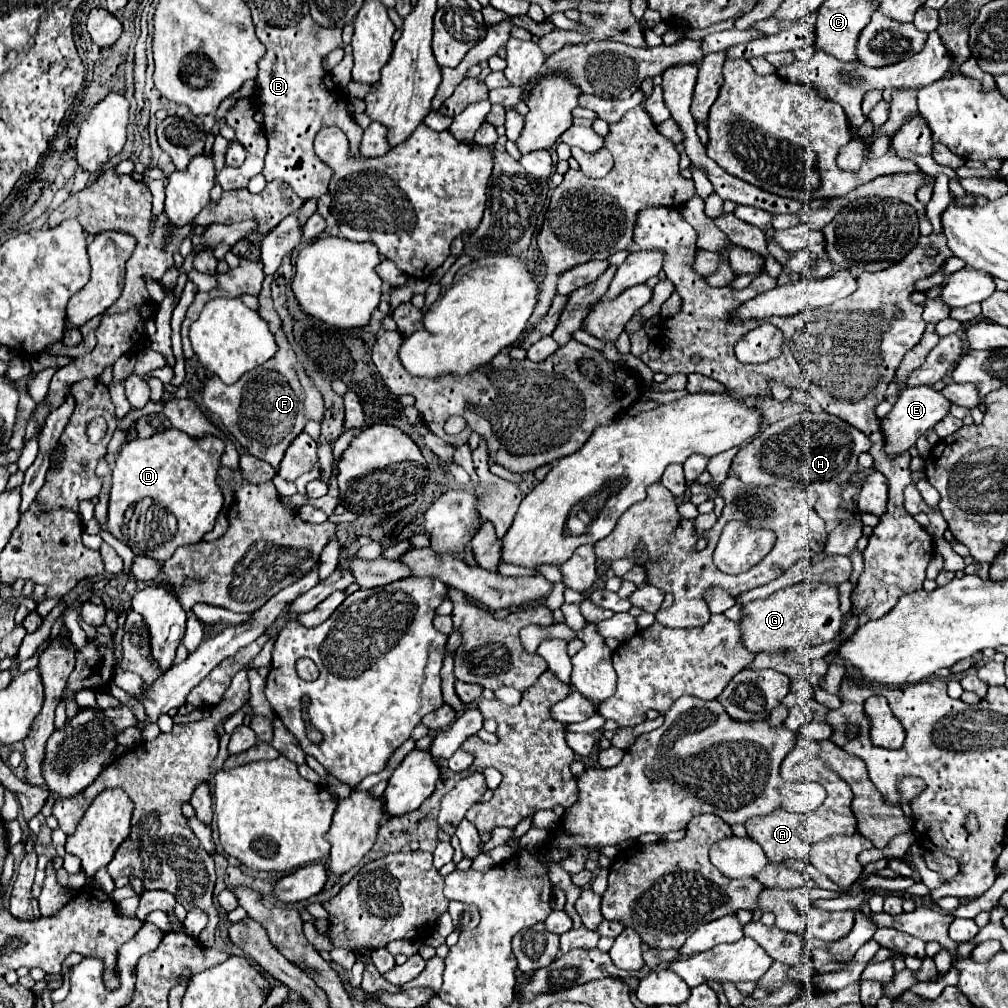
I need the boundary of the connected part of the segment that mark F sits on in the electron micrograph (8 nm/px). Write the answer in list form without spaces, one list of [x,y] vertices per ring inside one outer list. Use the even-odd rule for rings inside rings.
[[[272,277],[264,279],[262,291],[258,295],[258,315],[270,325],[270,331],[278,343],[278,353],[264,363],[266,371],[248,371],[248,375],[240,377],[238,383],[226,385],[218,377],[212,377],[204,387],[204,405],[220,417],[224,429],[254,457],[268,461],[274,469],[278,469],[284,451],[296,439],[296,435],[304,429],[308,419],[320,421],[324,417],[324,403],[320,391],[304,373],[300,361],[296,359],[292,347],[288,345],[282,329],[280,317],[274,311],[272,295],[270,295]]]

